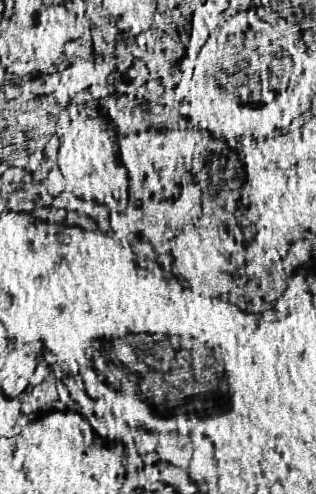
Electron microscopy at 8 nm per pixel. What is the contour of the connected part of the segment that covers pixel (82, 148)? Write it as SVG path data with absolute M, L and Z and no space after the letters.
M93 102L79 110L61 134L55 160L65 178L65 190L81 200L105 204L115 212L123 212L127 208L131 178L125 164L117 160L113 128Z

